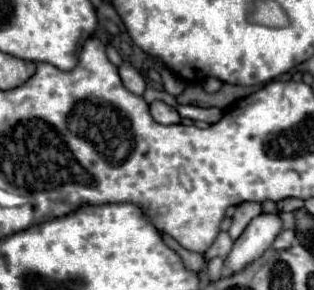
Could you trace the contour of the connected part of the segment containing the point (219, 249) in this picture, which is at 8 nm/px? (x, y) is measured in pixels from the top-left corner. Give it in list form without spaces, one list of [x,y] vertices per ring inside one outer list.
[[[220,232],[219,235],[216,238],[216,241],[211,245],[211,247],[208,249],[208,251],[205,253],[205,259],[206,263],[208,263],[213,257],[213,252],[217,256],[224,257],[224,248],[228,247],[230,245],[230,242],[228,240],[229,235],[226,232]]]

